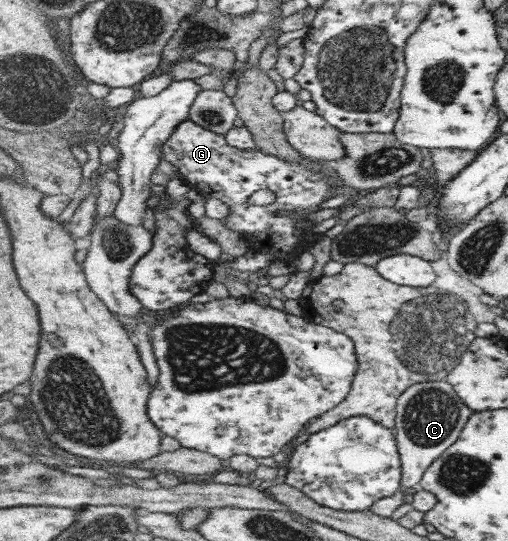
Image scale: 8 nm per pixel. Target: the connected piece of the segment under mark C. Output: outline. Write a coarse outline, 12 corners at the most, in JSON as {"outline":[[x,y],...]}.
{"outline":[[447,380],[396,408],[401,486],[412,495],[476,412]]}

